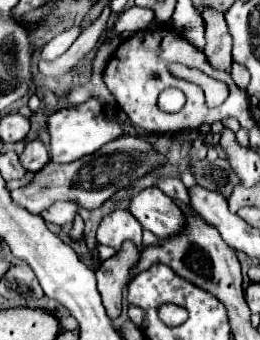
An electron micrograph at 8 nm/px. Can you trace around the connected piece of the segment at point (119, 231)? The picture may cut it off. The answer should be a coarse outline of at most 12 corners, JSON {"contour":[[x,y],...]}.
{"contour":[[129,209],[101,221],[97,243],[119,249],[129,240],[143,250],[141,224]]}

